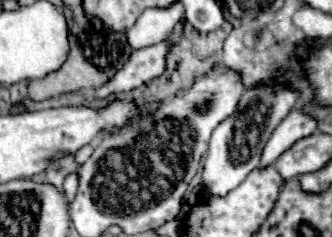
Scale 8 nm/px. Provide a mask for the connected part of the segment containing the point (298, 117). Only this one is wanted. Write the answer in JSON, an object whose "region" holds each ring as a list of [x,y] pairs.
{"region":[[[292,110],[282,122],[280,126],[272,132],[266,148],[264,148],[264,154],[262,154],[262,162],[260,166],[268,166],[268,164],[274,164],[276,158],[288,150],[288,146],[292,146],[296,140],[308,136],[308,134],[314,134],[316,132],[316,120],[310,116],[310,114],[304,114],[302,110]]]}

